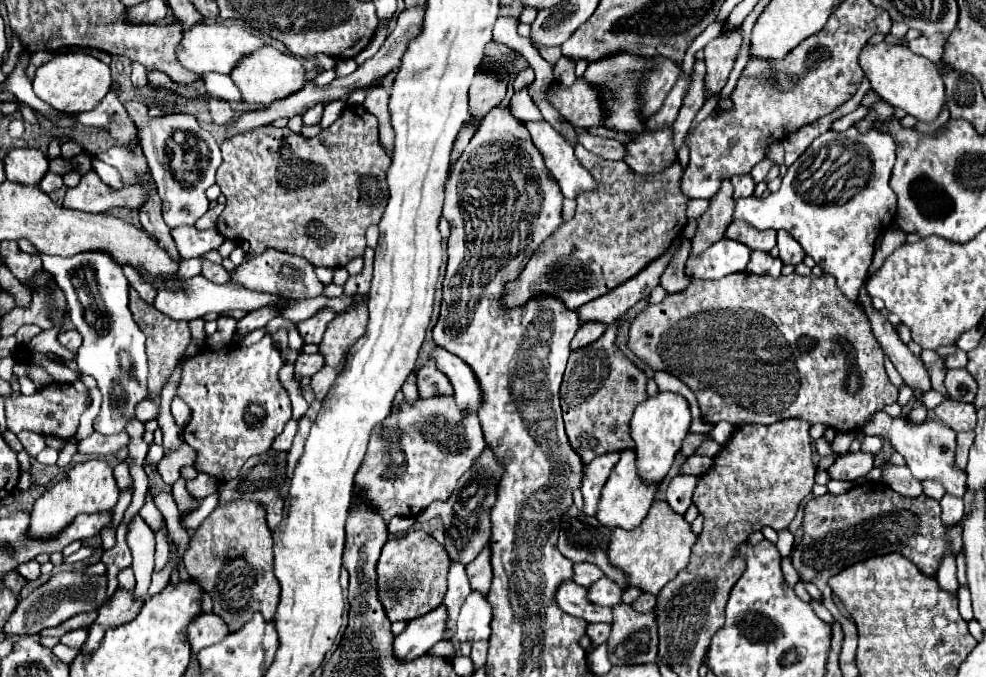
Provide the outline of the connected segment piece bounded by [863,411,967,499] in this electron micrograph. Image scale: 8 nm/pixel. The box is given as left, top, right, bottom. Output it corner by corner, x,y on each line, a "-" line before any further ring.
881,411
879,415
871,417
871,423
867,423
867,427
863,427
863,431
865,431
865,435
881,435
885,441
889,441
893,445
893,449
905,457
915,479
939,481
949,495
959,497
959,499
965,495
967,473
955,465
957,441
955,441
955,431
951,427
937,423
937,421
909,425
907,419
903,419
903,417
891,419
889,415
885,415

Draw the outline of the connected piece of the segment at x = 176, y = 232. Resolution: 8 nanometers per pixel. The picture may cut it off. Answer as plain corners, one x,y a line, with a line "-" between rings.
175,227
175,229
171,229
171,235
173,235
179,255
183,259
201,257
201,255
217,249
225,241
225,237
221,237
221,233
217,229
199,231
195,227

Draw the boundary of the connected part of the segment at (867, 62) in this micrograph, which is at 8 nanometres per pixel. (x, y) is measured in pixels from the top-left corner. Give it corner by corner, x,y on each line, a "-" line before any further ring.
877,43
875,47
865,47
863,55
859,57
865,75
869,77
871,89
881,95
885,103
891,107
899,107
905,113
913,115
919,121
931,123
939,117
945,105
945,85
939,77
933,61
927,57
915,55
905,45
891,45
891,43

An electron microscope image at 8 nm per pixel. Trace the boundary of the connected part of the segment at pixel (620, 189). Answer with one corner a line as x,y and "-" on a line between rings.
583,145
575,147
575,155
595,179
601,179
599,187
579,195
575,217
565,221
535,251
535,259
527,263
523,275
511,287
511,299
507,299
505,307
523,303
535,293
555,293
567,307
579,309
637,275
647,263
667,251
669,243
687,225
689,197
681,191
683,167
679,159
659,173
639,175
625,161
603,159

